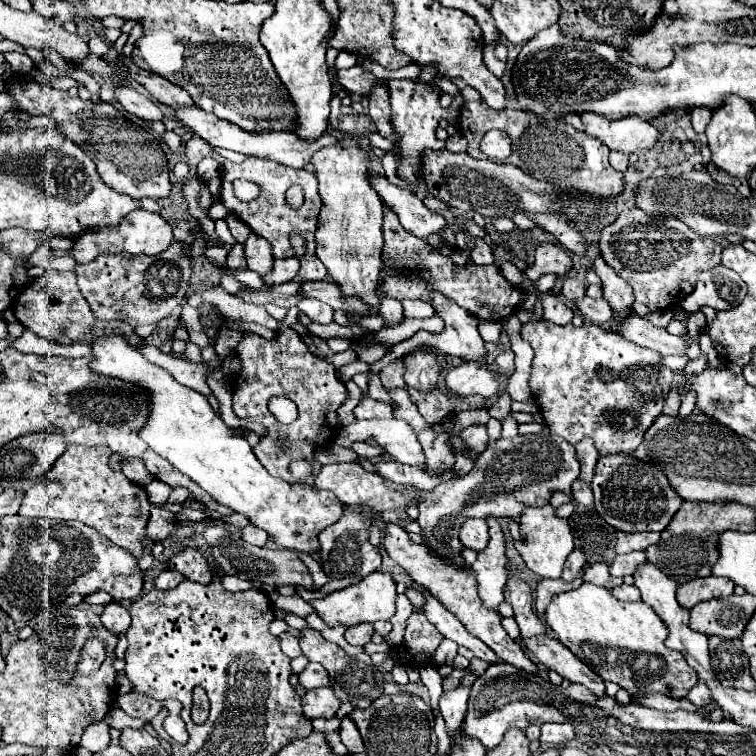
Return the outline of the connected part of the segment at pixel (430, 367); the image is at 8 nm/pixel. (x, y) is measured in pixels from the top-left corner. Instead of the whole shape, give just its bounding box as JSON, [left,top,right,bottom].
[405,351,441,391]

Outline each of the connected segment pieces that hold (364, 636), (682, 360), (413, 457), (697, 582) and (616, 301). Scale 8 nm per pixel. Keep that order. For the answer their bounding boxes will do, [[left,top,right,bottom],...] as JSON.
[[345,623,373,645],[661,355,687,371],[335,419,425,469],[677,577,735,609],[591,257,633,317]]

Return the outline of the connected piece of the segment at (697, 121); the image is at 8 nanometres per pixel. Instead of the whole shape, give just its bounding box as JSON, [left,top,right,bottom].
[691,107,711,135]

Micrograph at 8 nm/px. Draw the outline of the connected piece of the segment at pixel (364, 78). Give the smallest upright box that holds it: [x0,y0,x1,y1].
[337,65,377,95]

